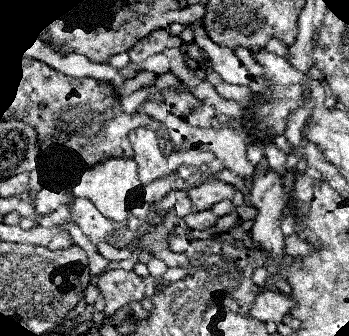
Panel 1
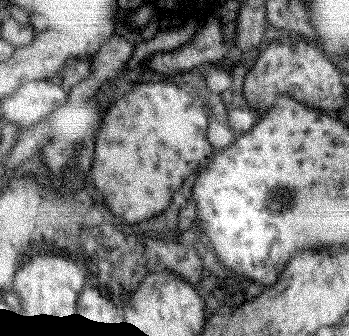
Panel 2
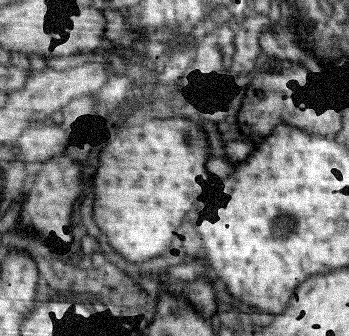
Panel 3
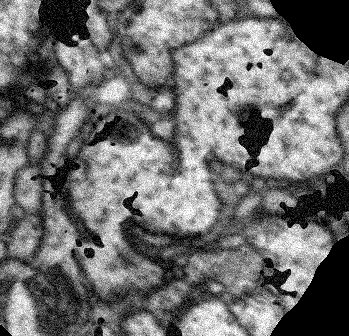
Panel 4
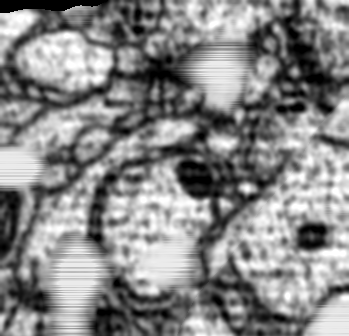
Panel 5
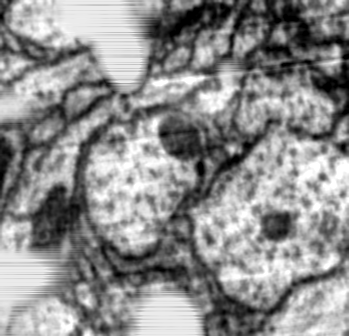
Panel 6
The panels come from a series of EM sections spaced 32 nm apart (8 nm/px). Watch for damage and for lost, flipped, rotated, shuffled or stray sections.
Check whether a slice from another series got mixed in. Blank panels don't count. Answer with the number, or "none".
1

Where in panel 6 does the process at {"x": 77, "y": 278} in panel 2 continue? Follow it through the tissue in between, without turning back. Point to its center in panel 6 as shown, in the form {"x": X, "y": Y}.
{"x": 49, "y": 328}

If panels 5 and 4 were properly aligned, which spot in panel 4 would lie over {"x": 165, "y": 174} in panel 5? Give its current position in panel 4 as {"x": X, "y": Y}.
{"x": 100, "y": 151}

